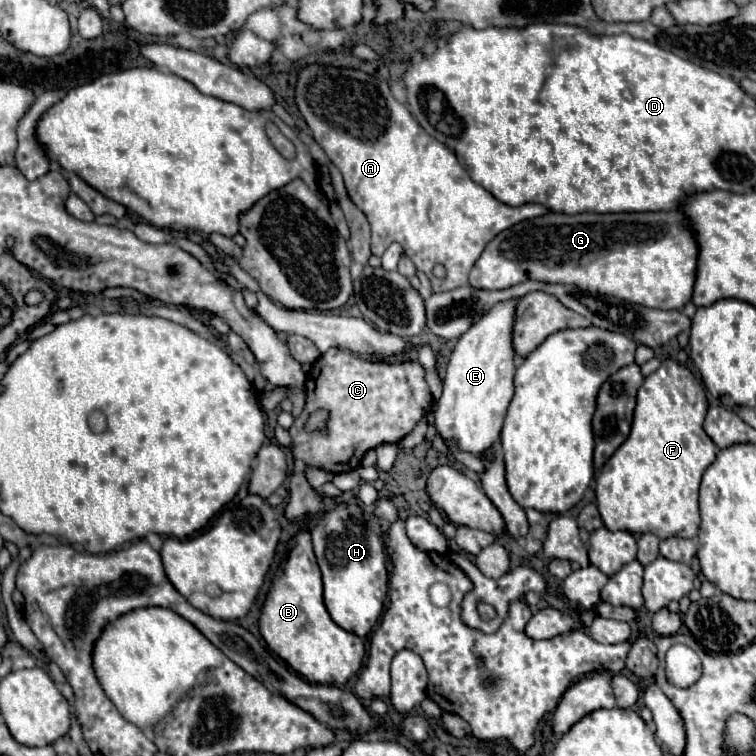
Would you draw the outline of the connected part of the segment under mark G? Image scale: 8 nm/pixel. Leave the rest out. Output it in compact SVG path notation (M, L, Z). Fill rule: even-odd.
M679 210L547 214L497 234L475 262L469 284L483 290L503 290L525 280L561 282L647 308L681 310L691 300L695 268L697 244Z

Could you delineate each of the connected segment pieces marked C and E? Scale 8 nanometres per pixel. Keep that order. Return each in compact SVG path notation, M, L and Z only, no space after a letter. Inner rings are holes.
M329 348L315 362L315 370L309 370L307 404L289 428L295 444L295 468L291 476L291 500L285 510L287 518L297 520L307 512L313 514L323 508L321 500L305 480L305 464L329 470L333 474L355 470L367 450L405 438L423 416L423 408L429 408L431 402L433 396L425 380L425 368L419 362L371 362L367 358L351 356L347 350ZM317 410L325 410L329 414L325 428L307 432L305 422Z
M501 302L491 308L457 342L443 378L443 394L437 400L435 428L441 438L453 440L455 448L481 458L499 440L507 406L513 398L513 346L511 322L515 302Z

